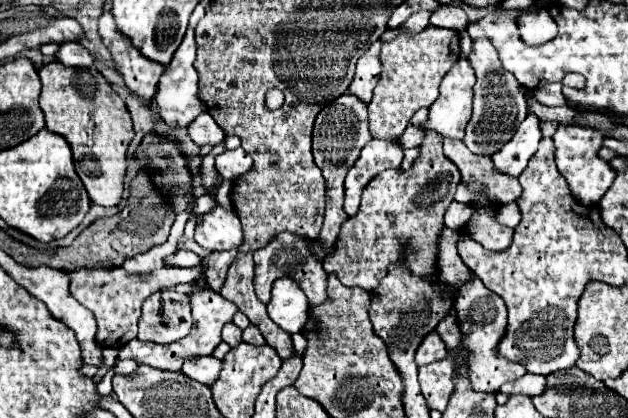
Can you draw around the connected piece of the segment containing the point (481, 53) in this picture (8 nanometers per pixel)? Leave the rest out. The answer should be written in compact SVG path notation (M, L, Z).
M489 39L473 41L473 49L467 59L475 69L477 81L473 87L473 115L469 119L463 143L469 147L471 153L491 157L515 135L515 129L527 117L525 89L519 85L519 81L515 81L509 71L503 69L499 53Z

